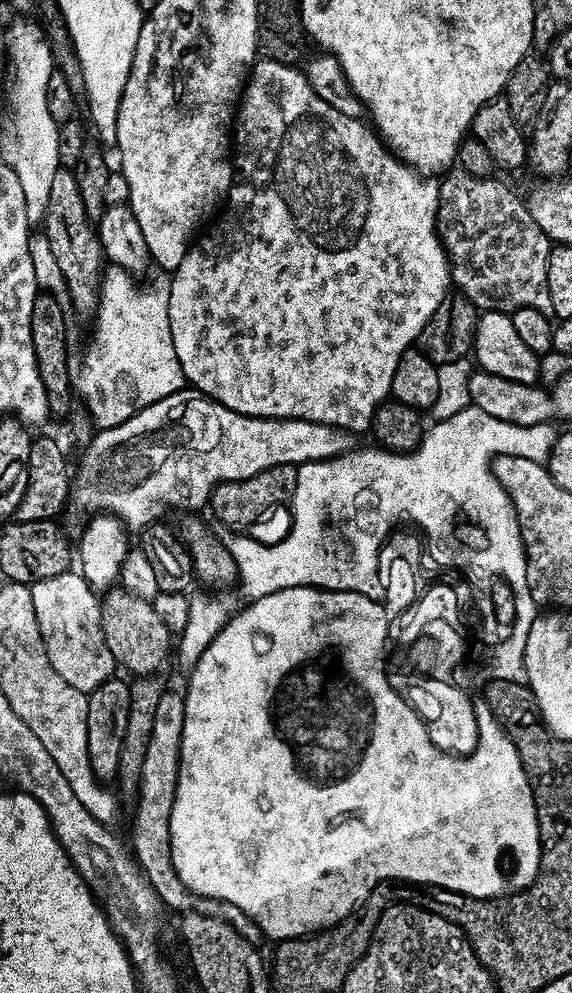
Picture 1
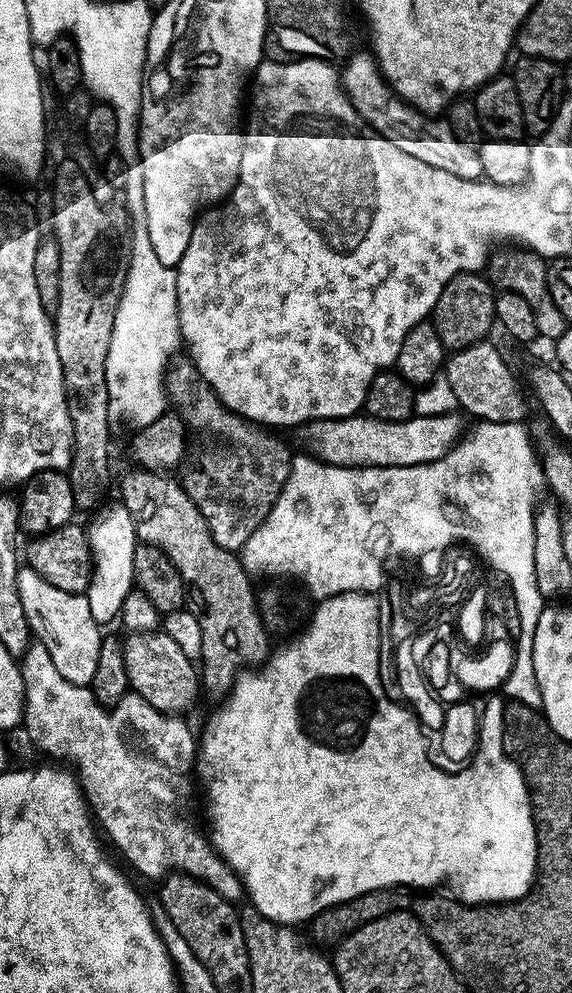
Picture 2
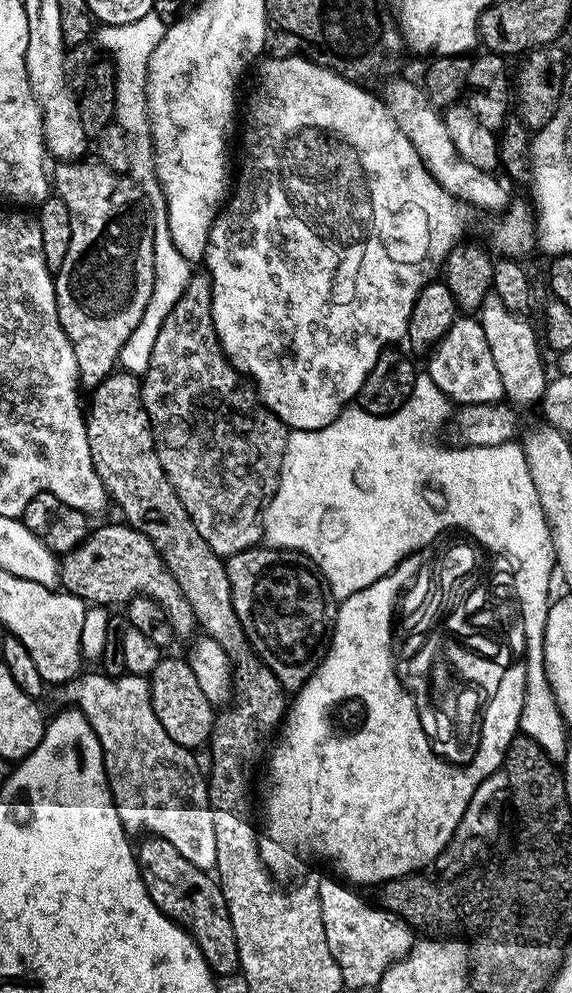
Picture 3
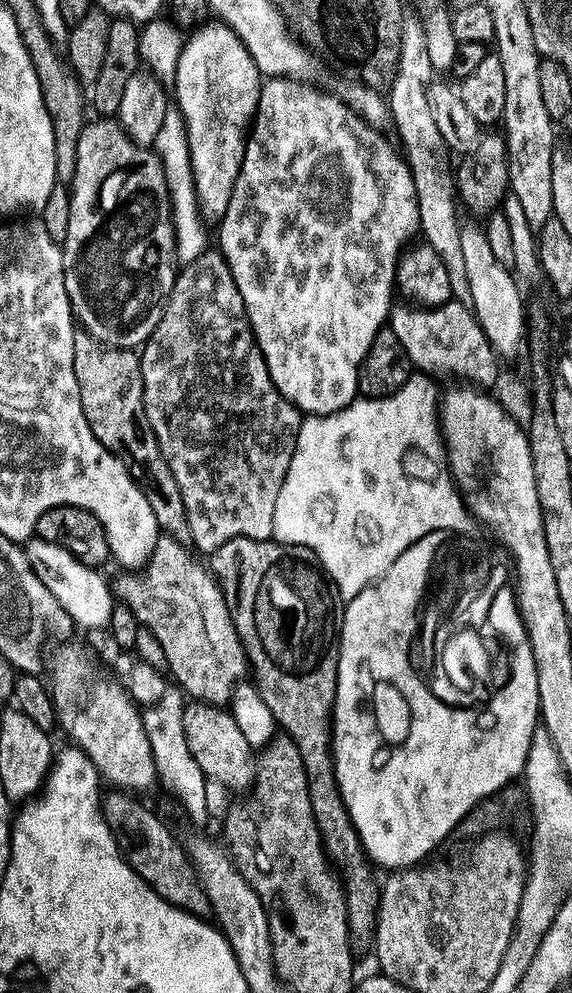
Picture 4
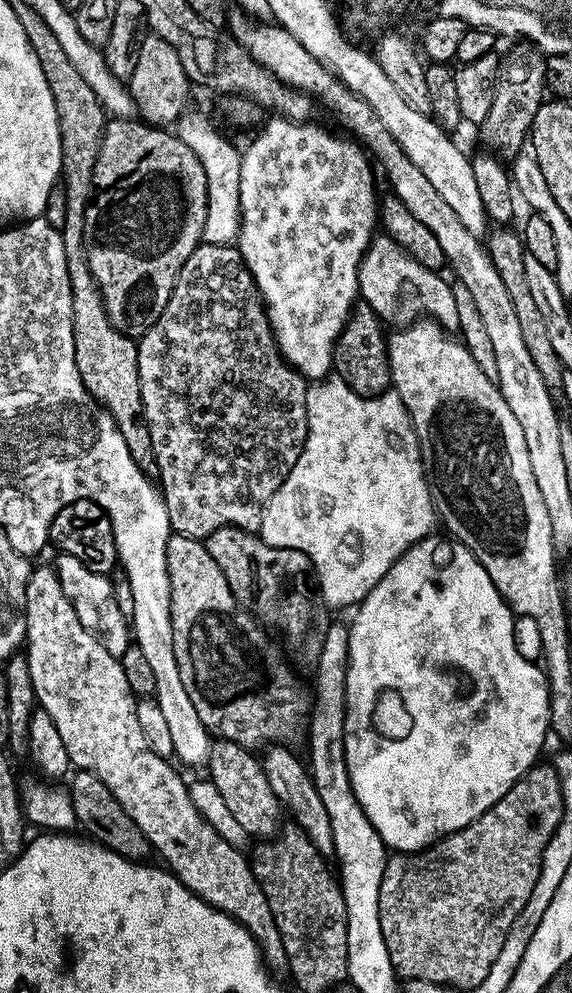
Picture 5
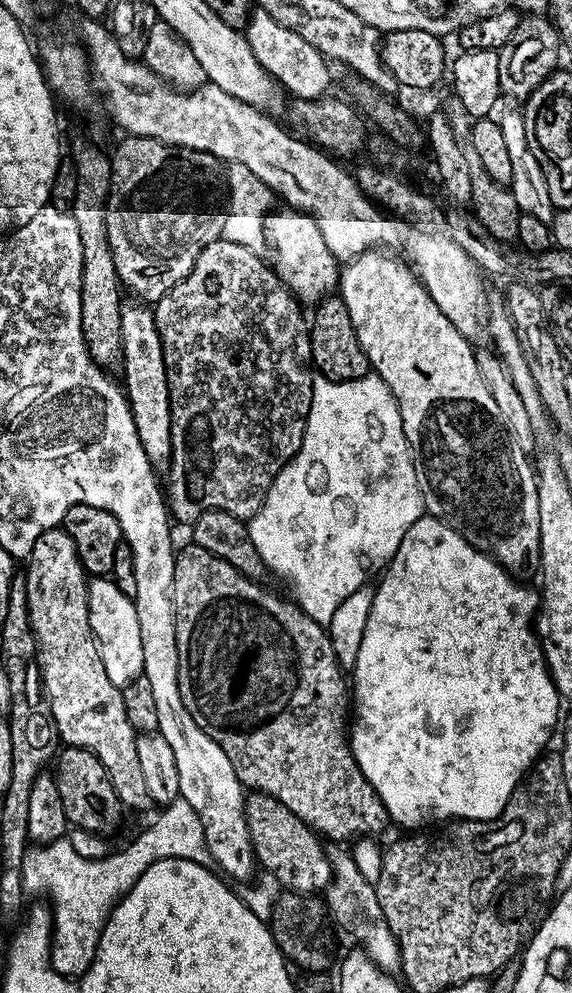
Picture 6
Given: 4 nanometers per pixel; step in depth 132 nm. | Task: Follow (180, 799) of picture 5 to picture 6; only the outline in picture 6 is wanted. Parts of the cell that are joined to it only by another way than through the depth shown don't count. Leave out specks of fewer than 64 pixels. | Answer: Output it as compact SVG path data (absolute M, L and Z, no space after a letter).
M60 526L46 530L38 538L38 542L34 542L34 550L26 557L26 564L28 564L28 572L26 571L24 576L24 585L28 599L28 613L36 635L40 679L56 723L56 732L65 745L85 748L97 756L107 770L114 790L125 809L149 806L150 799L138 764L138 752L135 749L138 733L130 726L130 718L126 718L122 688L110 682L106 676L106 669L102 666L101 648L96 643L96 636L91 632L90 616L87 614L87 592L90 580L78 558L78 550L70 534Z

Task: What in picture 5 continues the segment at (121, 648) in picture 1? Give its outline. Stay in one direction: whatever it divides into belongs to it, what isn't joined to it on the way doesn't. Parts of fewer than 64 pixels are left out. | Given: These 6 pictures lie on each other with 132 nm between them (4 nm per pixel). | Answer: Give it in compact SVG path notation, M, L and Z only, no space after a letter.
M217 739L211 745L206 771L209 772L207 775L218 790L218 794L222 794L230 814L234 814L235 820L242 825L242 830L246 830L250 838L272 838L281 827L282 805L274 791L270 790L261 761L252 756L255 755L247 748L229 740Z

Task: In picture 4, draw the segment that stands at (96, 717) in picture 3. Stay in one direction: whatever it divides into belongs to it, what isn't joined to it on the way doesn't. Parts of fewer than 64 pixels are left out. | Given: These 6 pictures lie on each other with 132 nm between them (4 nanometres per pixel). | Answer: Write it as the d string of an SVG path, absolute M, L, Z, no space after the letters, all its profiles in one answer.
M168 682L162 698L154 707L147 707L142 714L147 740L151 744L152 757L159 783L184 803L184 808L194 819L205 819L208 807L204 797L205 777L198 771L194 756L186 746L185 727L182 726L182 714L186 707L183 689L175 682Z

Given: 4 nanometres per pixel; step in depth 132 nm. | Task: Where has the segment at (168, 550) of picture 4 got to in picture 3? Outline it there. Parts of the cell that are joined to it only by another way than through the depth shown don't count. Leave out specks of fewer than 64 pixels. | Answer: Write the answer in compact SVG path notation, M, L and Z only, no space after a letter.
M127 522L119 523L93 527L79 546L63 553L60 560L60 584L63 591L89 605L103 606L124 606L136 596L148 596L151 600L157 600L168 613L168 621L175 626L177 637L188 633L188 625L192 626L194 622L190 602L186 602L178 582L174 582L154 542L150 542L146 534L131 528Z

